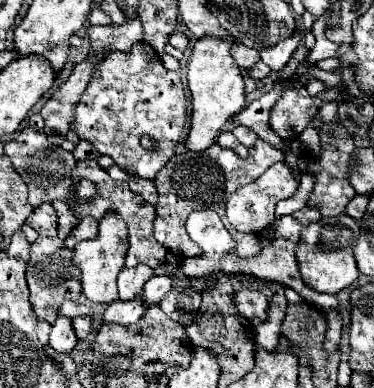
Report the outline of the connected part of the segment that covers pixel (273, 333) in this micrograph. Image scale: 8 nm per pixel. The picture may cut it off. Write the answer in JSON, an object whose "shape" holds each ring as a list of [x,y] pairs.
{"shape":[[[271,284],[271,286],[273,286],[273,298],[271,298],[271,306],[269,306],[269,316],[265,322],[261,322],[254,328],[255,342],[263,350],[277,348],[279,336],[281,336],[281,322],[283,322],[285,308],[287,308],[287,298],[283,294],[283,286],[281,284]]]}

